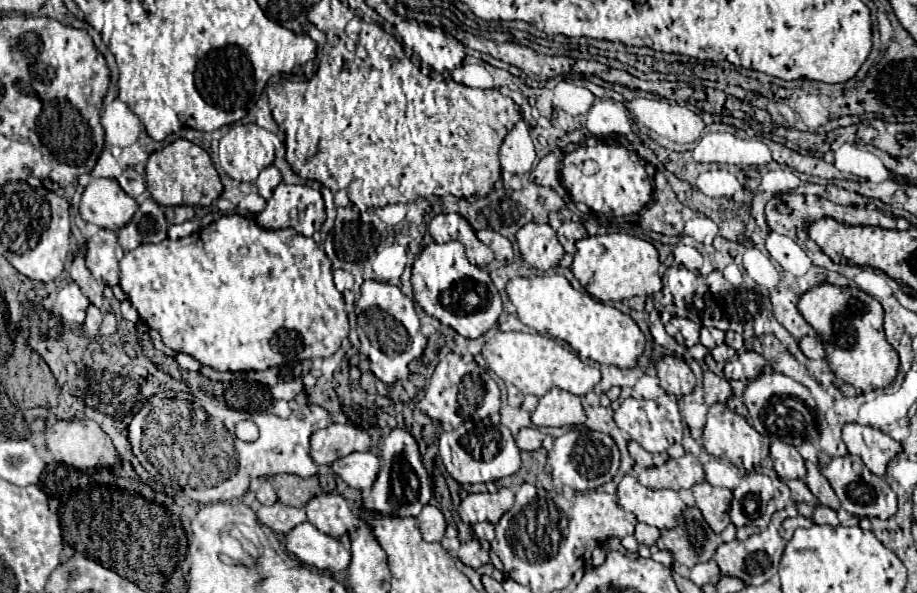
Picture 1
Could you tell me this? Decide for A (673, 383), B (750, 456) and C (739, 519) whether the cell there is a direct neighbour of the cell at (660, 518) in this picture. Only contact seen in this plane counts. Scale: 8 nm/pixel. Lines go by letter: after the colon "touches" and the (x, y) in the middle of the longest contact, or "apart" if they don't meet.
A: apart
B: apart
C: apart

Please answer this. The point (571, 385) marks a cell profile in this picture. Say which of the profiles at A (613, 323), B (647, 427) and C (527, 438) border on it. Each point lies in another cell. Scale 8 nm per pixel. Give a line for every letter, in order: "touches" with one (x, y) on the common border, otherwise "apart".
A: touches (566, 343)
B: apart
C: apart

